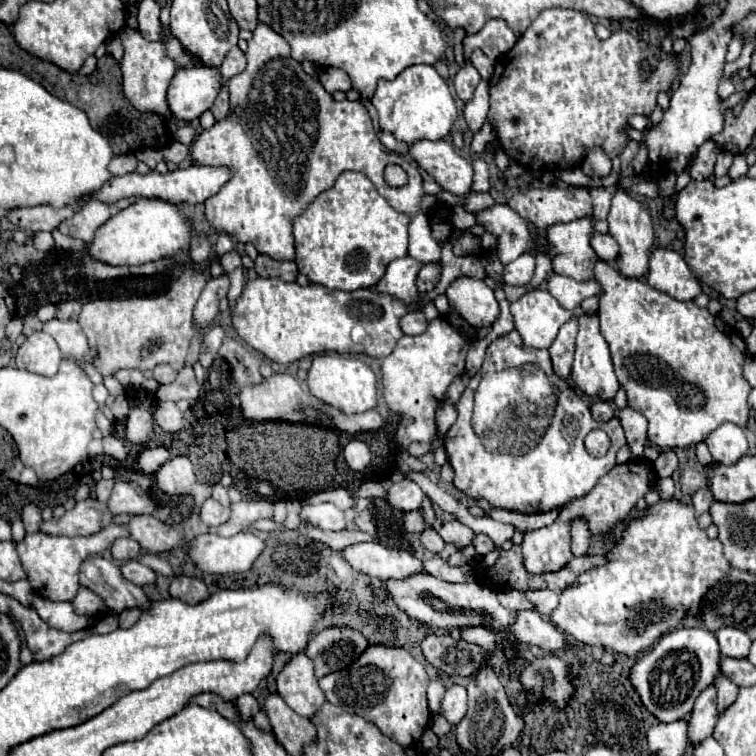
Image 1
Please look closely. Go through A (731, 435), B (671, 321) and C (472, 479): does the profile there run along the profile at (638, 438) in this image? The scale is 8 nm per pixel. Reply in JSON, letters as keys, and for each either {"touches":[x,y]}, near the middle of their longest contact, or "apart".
{"A":"apart","B":{"touches":[645,419]},"C":{"touches":[622,428]}}

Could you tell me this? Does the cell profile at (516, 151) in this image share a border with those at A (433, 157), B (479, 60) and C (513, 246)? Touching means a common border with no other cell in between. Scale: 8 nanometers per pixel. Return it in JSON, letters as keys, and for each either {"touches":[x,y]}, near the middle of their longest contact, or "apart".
{"A":"apart","B":{"touches":[492,71]},"C":"apart"}

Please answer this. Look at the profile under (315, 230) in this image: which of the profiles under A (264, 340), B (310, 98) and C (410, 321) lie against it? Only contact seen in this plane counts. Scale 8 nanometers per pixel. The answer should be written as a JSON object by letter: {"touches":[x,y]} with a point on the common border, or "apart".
{"A":{"touches":[340,289]},"B":{"touches":[379,195]},"C":"apart"}

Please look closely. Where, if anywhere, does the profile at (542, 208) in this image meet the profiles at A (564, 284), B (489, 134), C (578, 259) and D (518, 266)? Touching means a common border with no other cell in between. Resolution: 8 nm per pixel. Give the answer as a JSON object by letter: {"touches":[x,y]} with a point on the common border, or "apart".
{"A":"apart","B":"apart","C":{"touches":[569,221]},"D":"apart"}

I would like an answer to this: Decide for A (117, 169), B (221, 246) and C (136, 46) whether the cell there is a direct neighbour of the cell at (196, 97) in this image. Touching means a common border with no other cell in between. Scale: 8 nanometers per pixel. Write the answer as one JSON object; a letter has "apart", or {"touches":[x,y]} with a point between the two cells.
{"A":"apart","B":"apart","C":{"touches":[166,93]}}

